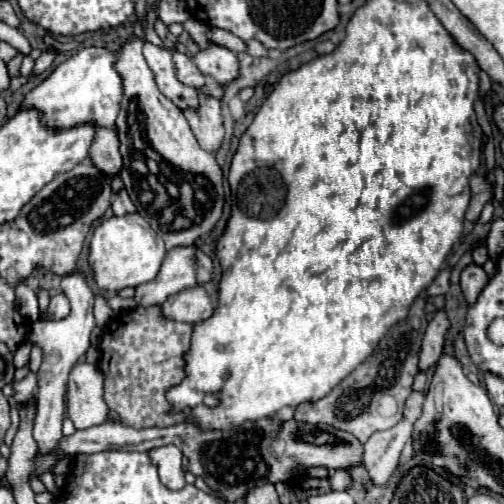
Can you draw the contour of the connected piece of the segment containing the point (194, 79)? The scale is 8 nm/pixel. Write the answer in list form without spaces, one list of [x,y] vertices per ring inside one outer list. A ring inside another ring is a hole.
[[[174,52],[172,54],[172,60],[174,60],[174,68],[176,68],[176,78],[186,84],[186,86],[194,86],[194,88],[200,88],[204,86],[206,78],[204,74],[198,70],[198,66],[194,64],[194,60],[186,54],[180,54],[180,52]]]

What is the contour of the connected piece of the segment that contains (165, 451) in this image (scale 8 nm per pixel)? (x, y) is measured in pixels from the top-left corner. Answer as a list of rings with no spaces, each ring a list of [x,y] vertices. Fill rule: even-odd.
[[[168,444],[160,448],[152,448],[148,450],[148,454],[152,464],[158,468],[158,476],[166,488],[180,490],[186,486],[184,468],[182,468],[182,452],[176,446]]]

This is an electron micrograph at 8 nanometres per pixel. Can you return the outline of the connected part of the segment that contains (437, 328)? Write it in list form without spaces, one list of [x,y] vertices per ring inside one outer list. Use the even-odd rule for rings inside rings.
[[[444,310],[436,312],[436,318],[430,320],[424,336],[422,336],[422,350],[420,350],[420,362],[418,362],[418,370],[420,372],[428,372],[440,358],[442,350],[444,350],[444,340],[446,340],[446,332],[448,332],[448,318]]]

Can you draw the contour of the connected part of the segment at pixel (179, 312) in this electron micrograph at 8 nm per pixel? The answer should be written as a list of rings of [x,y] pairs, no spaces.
[[[202,286],[186,288],[162,304],[162,316],[180,322],[202,322],[214,314],[214,304]]]

